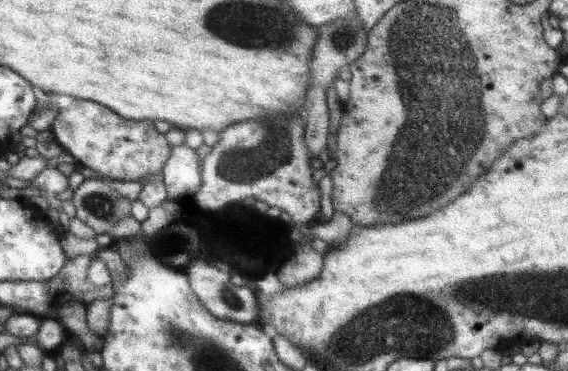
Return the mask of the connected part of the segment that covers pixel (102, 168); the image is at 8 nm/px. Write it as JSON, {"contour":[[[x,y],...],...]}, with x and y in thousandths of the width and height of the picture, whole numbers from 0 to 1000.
{"contour":[[[134,261],[123,264],[120,288],[102,299],[99,321],[92,326],[90,364],[134,439],[180,466],[197,485],[250,488],[257,477],[285,466],[289,437],[301,404],[289,361],[275,353],[264,321],[218,321],[176,278]]]}

